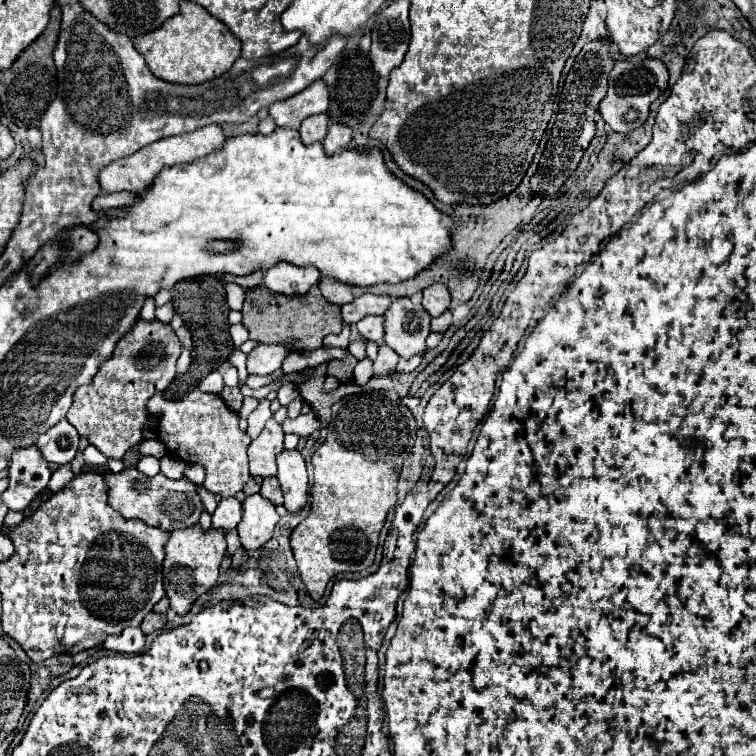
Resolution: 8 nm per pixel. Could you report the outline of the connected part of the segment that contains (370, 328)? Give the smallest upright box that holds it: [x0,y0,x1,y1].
[356,315,384,343]

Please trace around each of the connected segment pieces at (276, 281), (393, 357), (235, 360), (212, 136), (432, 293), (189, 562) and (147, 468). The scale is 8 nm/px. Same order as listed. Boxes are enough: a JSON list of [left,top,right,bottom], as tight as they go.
[[264,261,320,295],[374,345,400,375],[228,348,248,385],[98,125,224,193],[422,285,450,317],[164,525,226,615],[136,456,160,477]]

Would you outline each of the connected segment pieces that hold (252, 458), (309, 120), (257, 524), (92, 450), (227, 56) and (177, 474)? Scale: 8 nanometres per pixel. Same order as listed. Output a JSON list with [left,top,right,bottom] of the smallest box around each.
[[248,419,284,475],[300,115,328,145],[236,493,280,551],[84,445,106,465],[134,3,240,85],[162,455,186,479]]

